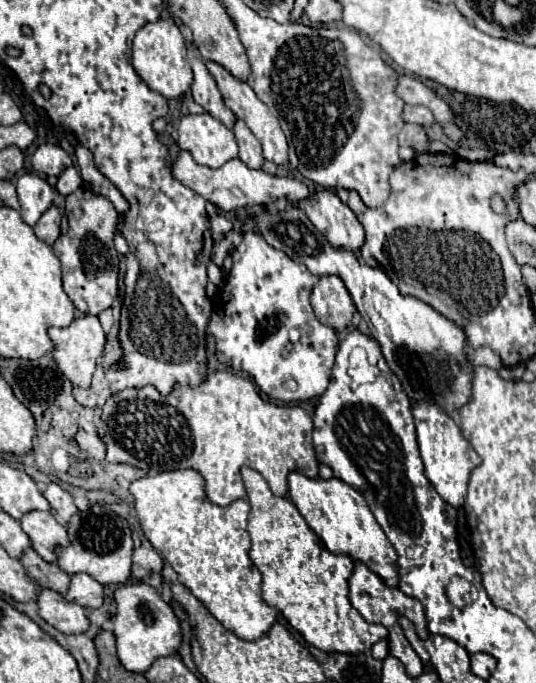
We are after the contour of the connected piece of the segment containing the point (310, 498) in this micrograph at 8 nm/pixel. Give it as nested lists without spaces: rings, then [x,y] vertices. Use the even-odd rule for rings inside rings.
[[[302,472],[288,474],[288,496],[306,518],[308,526],[322,538],[326,548],[336,554],[348,554],[354,560],[364,562],[372,572],[376,572],[388,586],[398,584],[396,552],[388,542],[386,534],[378,526],[374,514],[370,512],[364,496],[350,484],[338,478],[308,478]]]

